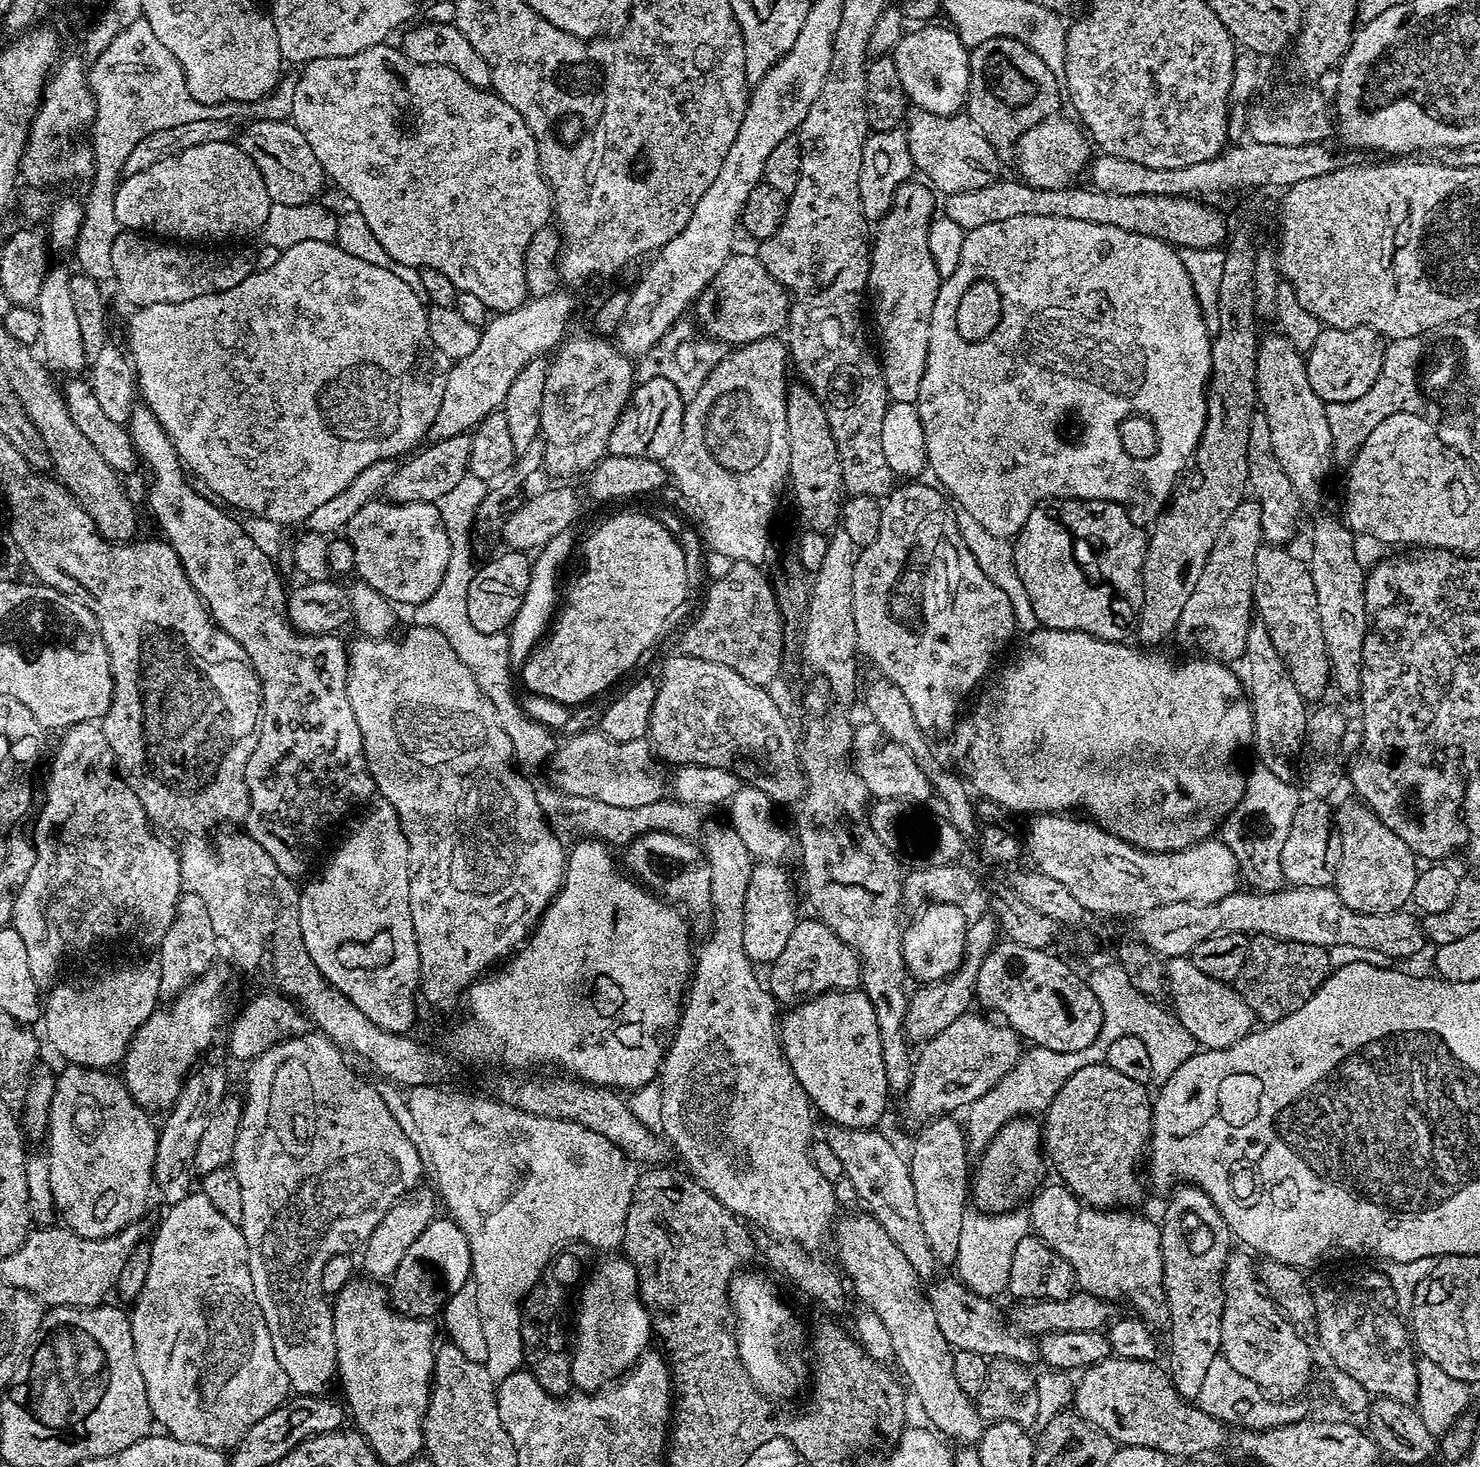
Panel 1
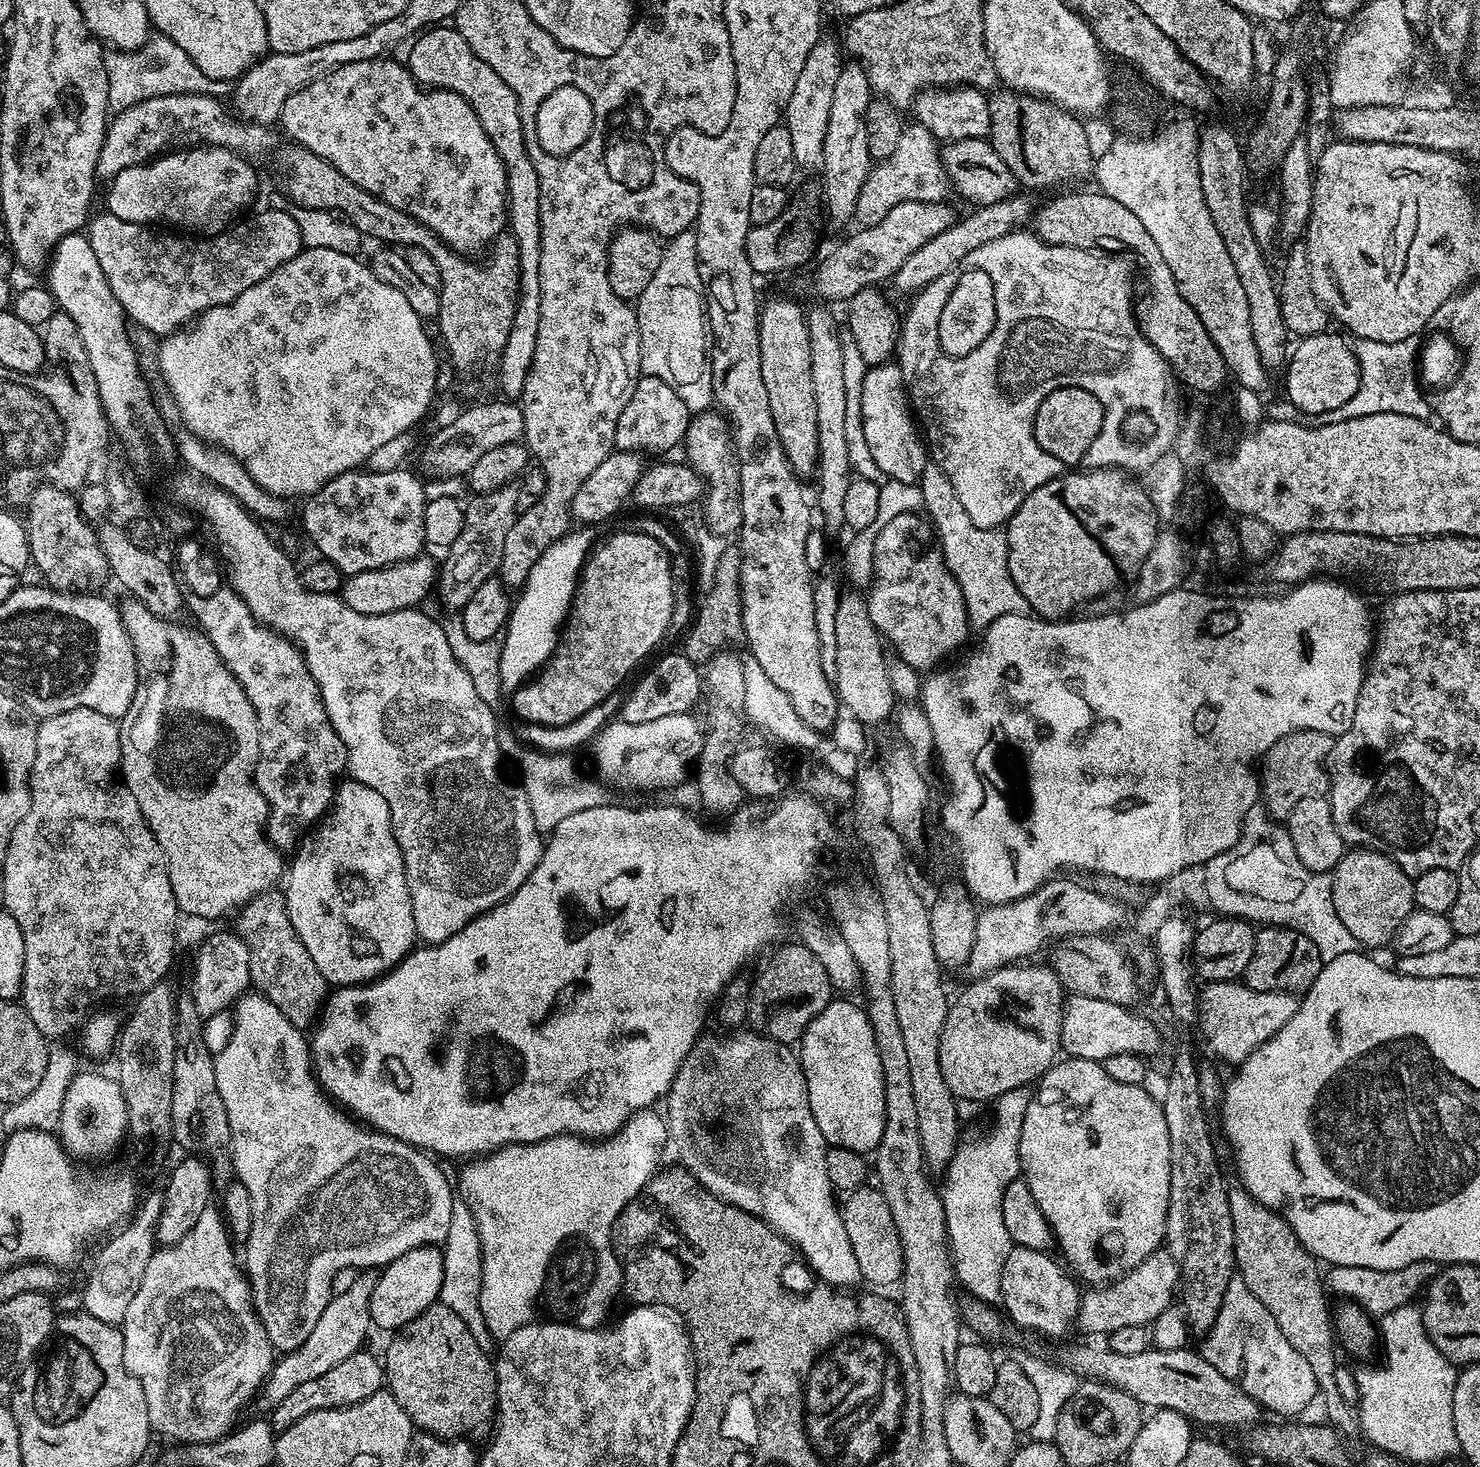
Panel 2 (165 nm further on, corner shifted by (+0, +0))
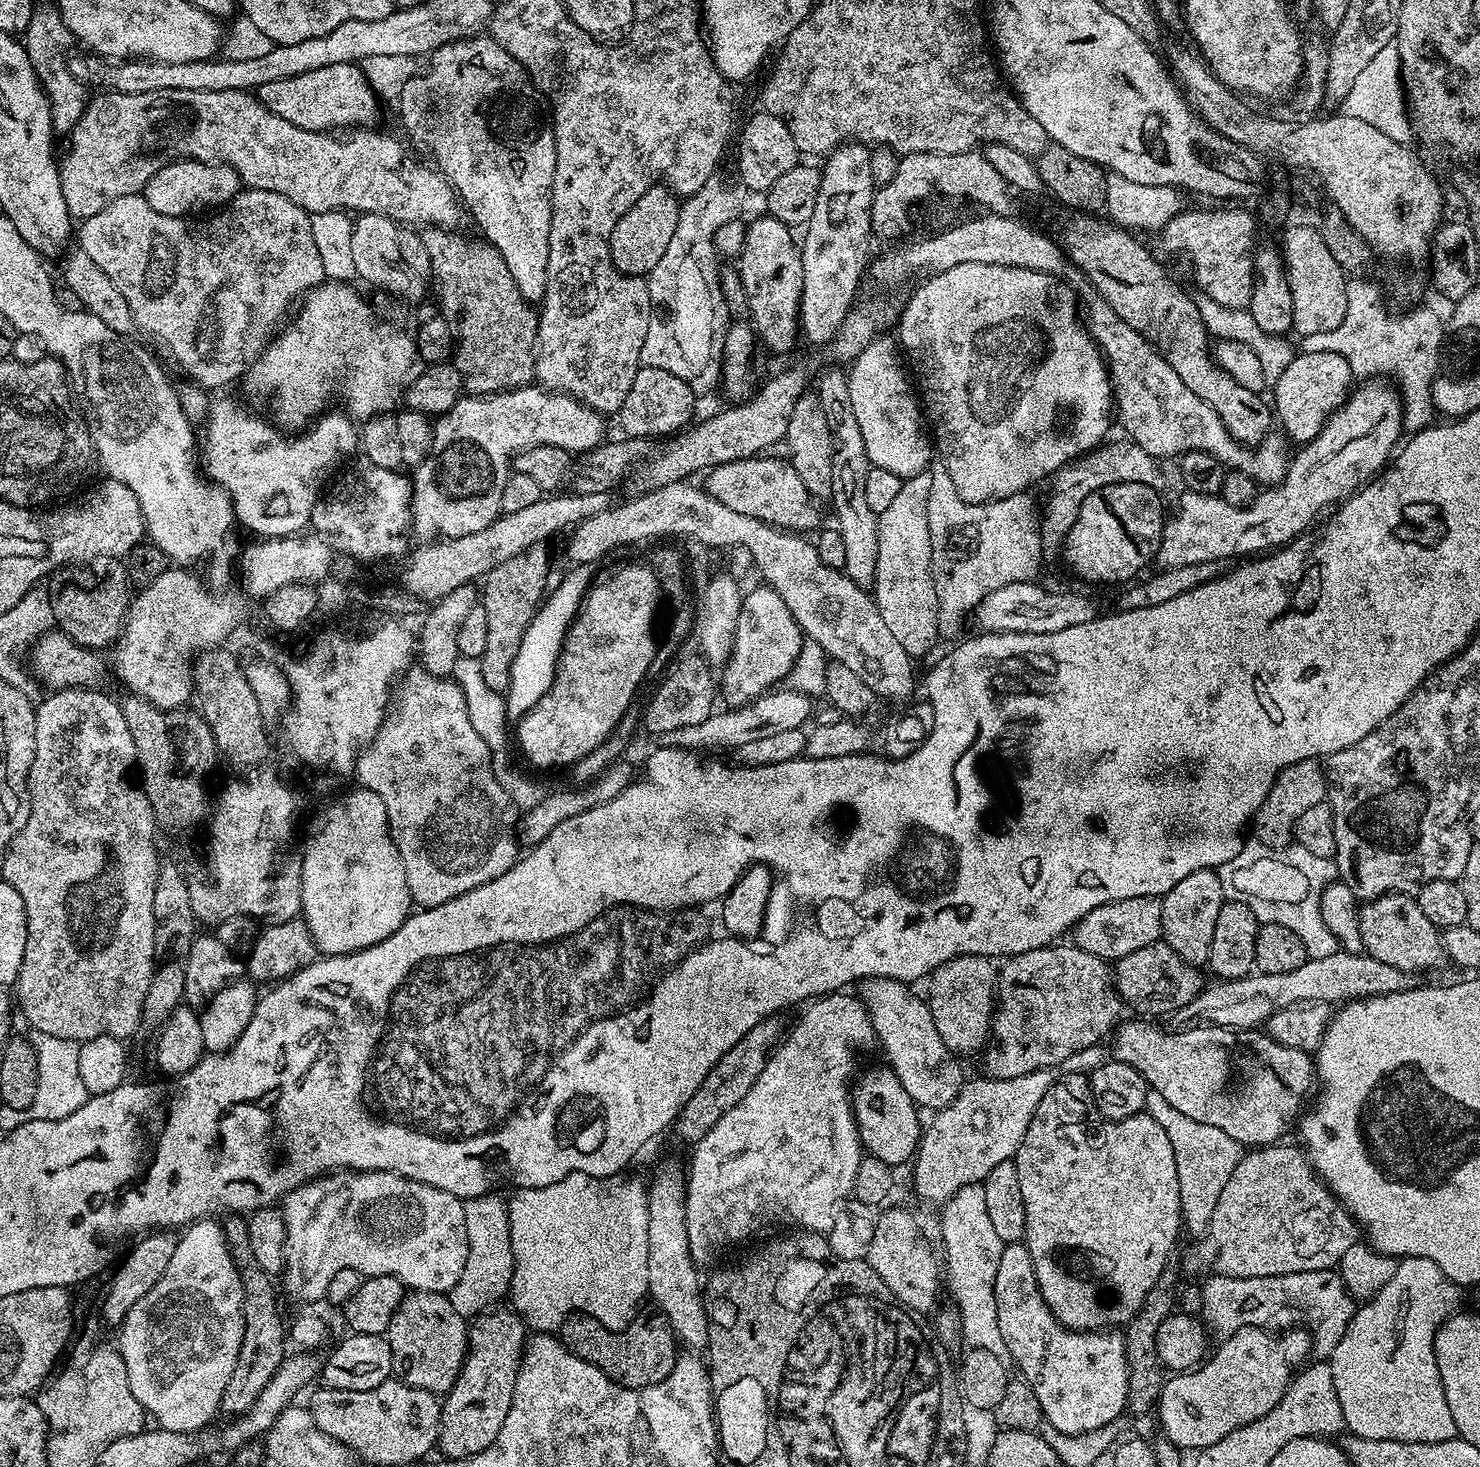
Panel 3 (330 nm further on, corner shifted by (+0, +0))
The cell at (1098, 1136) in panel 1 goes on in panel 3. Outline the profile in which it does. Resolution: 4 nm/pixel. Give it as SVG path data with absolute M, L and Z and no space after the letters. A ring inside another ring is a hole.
M1069 1072L1061 1075L1055 1084L1050 1086L1038 1102L1038 1110L1026 1130L1026 1138L1018 1146L1015 1157L1018 1166L1018 1179L1022 1185L1022 1202L1026 1206L1026 1230L1023 1243L1028 1245L1030 1258L1034 1262L1034 1274L1040 1287L1042 1298L1046 1306L1054 1314L1060 1324L1072 1328L1076 1332L1091 1332L1093 1330L1112 1330L1115 1324L1127 1325L1133 1320L1146 1302L1146 1294L1161 1283L1160 1275L1168 1264L1168 1255L1180 1236L1180 1220L1182 1209L1180 1206L1180 1187L1178 1186L1178 1166L1174 1158L1174 1146L1170 1146L1170 1138L1166 1138L1166 1130L1154 1122L1154 1118L1147 1111L1140 1112L1125 1120L1106 1120L1092 1101L1092 1090L1088 1087L1088 1076L1083 1072Z

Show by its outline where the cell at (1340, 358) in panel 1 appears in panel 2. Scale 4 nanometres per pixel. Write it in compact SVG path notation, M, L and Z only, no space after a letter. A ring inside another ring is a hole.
M1325 330L1314 334L1313 336L1303 337L1299 341L1300 344L1291 349L1290 355L1286 361L1286 371L1284 376L1284 388L1288 391L1288 400L1300 412L1312 416L1308 418L1318 418L1323 412L1330 410L1338 410L1338 406L1346 406L1346 402L1350 402L1350 398L1354 398L1354 394L1360 385L1360 363L1356 357L1353 345L1347 344L1340 336L1335 336L1332 330Z

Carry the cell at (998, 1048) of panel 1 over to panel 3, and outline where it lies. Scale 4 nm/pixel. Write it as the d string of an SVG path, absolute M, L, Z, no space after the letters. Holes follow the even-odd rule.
M1053 942L1046 948L1026 950L1017 956L1007 957L999 965L996 990L998 1003L994 1009L994 1039L983 1053L984 1068L988 1071L985 1073L993 1080L1018 1078L1034 1070L1063 1066L1070 1054L1078 1054L1078 1050L1100 1044L1103 1036L1107 1037L1122 1020L1122 1001L1114 987L1114 972L1109 961L1086 954L1086 950L1068 942Z

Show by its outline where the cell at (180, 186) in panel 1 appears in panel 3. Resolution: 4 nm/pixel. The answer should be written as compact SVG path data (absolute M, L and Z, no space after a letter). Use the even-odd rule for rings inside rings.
M179 160L154 174L143 190L143 197L158 214L185 218L204 214L207 208L219 209L232 203L242 190L240 176L228 164L207 164L201 160Z

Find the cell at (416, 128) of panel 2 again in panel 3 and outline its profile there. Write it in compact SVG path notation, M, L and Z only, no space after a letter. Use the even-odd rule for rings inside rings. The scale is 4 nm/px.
M354 64L322 66L322 70L310 70L306 74L294 74L294 78L282 78L282 82L266 82L266 86L258 90L258 98L266 110L278 114L278 118L286 118L286 122L302 126L302 130L315 132L375 125L372 123L382 107L381 101L364 77L363 67Z

